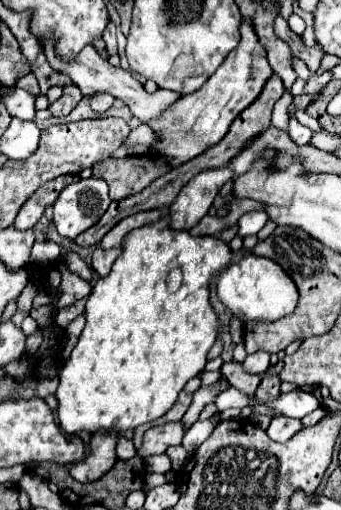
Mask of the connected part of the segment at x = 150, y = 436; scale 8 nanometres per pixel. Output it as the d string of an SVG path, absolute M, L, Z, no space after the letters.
M181 420L161 424L161 426L153 426L145 432L143 448L137 450L137 454L141 458L147 458L151 454L163 454L169 446L181 444L183 436L185 436L185 424Z

